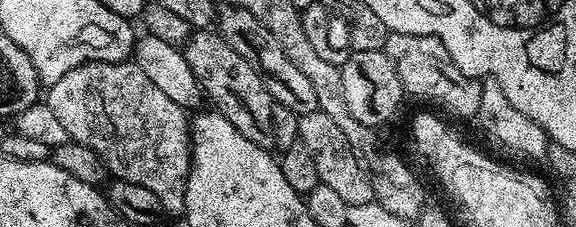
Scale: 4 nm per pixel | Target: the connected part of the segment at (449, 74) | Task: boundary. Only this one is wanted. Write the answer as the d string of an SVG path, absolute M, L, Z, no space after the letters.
M390 32L386 36L383 52L390 60L390 64L394 64L398 80L402 80L402 88L409 99L433 102L434 105L441 106L436 108L445 115L453 114L456 118L475 119L479 115L482 104L481 79L467 78L452 62L452 57L444 51L444 46L438 39L423 38L406 32Z

